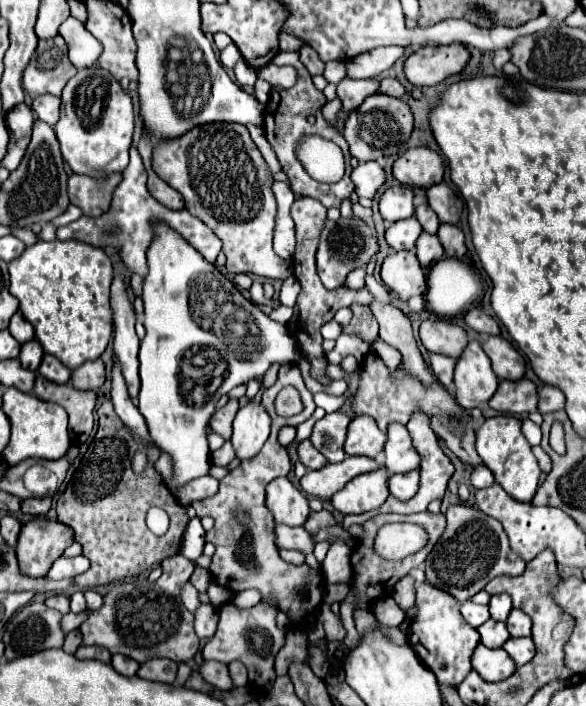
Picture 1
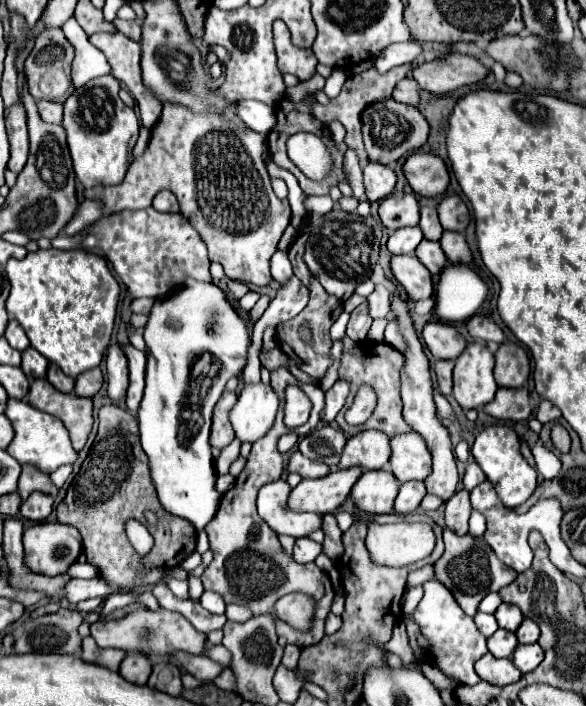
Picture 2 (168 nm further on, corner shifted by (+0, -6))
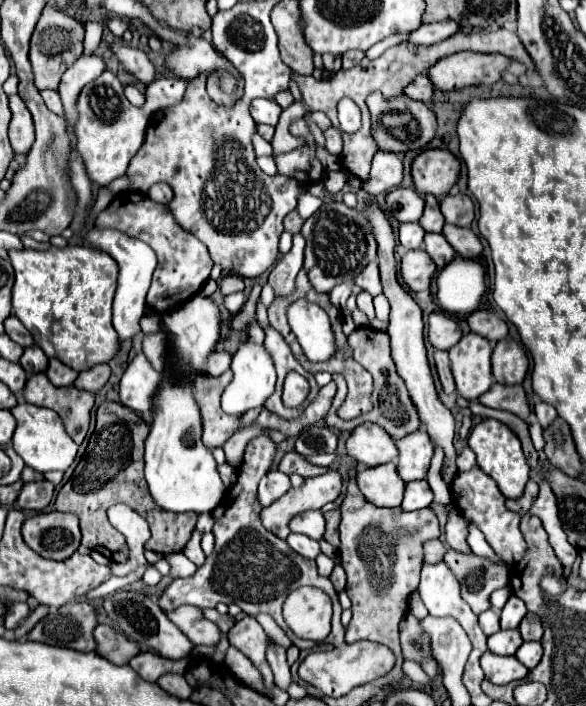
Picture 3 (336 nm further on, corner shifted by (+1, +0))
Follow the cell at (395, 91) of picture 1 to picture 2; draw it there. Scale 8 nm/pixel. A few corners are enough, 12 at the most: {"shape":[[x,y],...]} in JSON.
{"shape":[[414,78],[396,84],[392,98],[410,106],[418,104],[418,84]]}

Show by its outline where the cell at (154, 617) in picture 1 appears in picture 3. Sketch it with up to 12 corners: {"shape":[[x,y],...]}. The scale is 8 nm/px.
{"shape":[[195,606],[167,612],[195,644],[215,646],[225,636]]}

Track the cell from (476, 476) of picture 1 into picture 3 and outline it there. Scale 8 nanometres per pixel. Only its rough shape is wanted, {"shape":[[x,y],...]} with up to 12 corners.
{"shape":[[469,448],[457,454],[457,468],[469,470],[475,466],[475,454]]}

